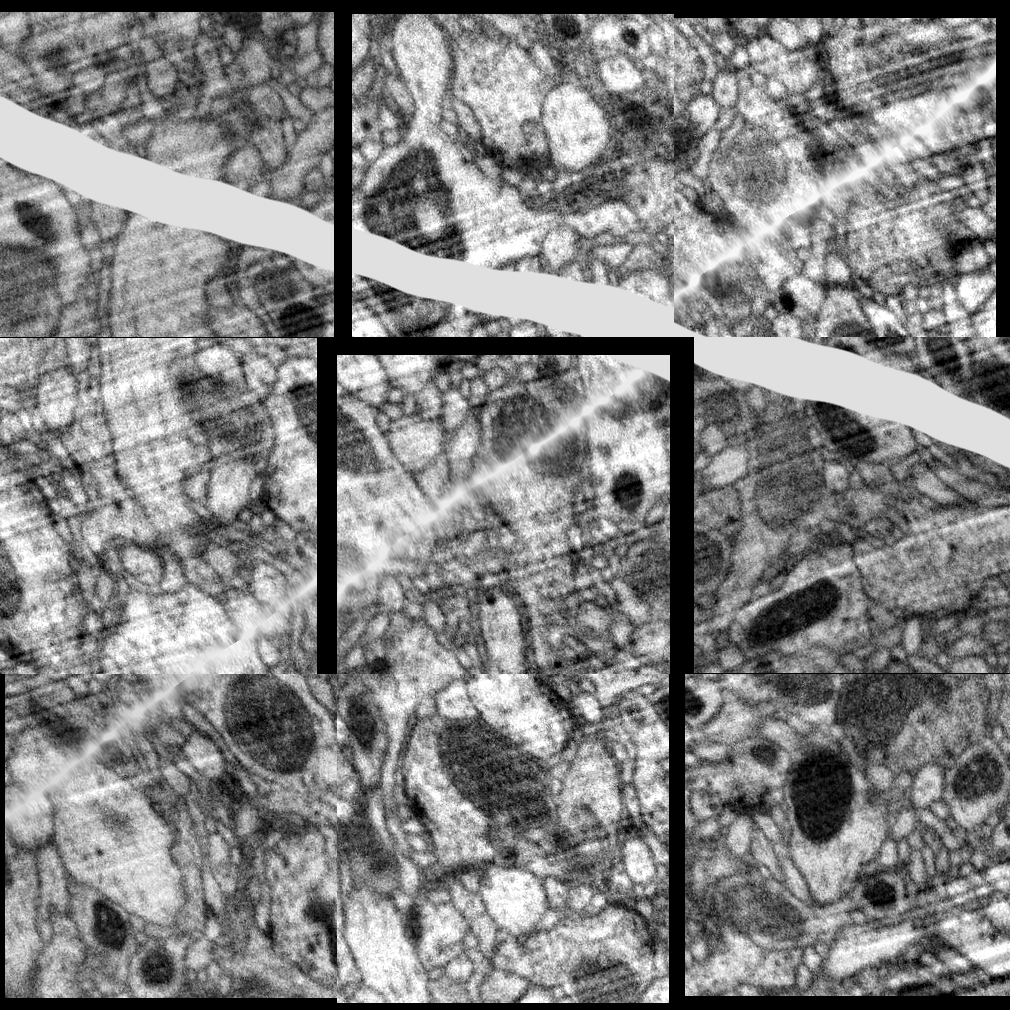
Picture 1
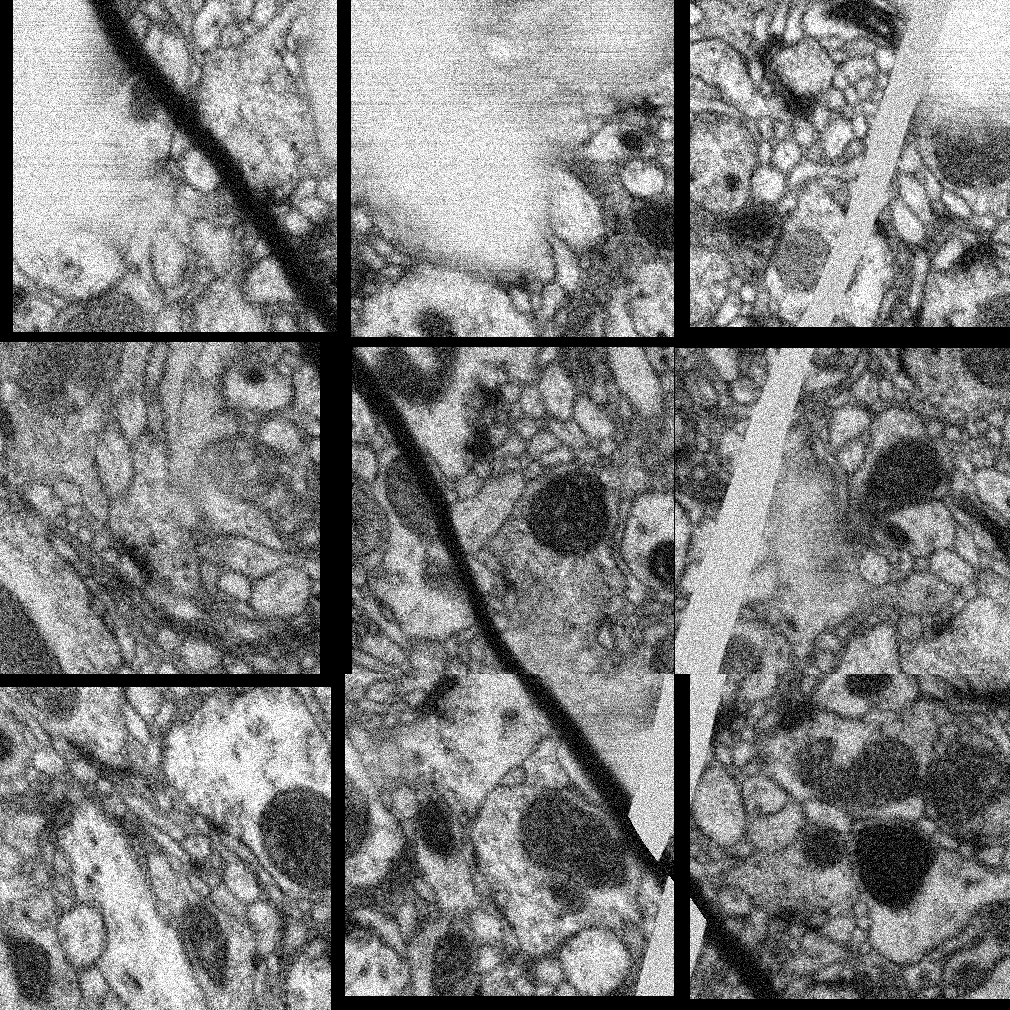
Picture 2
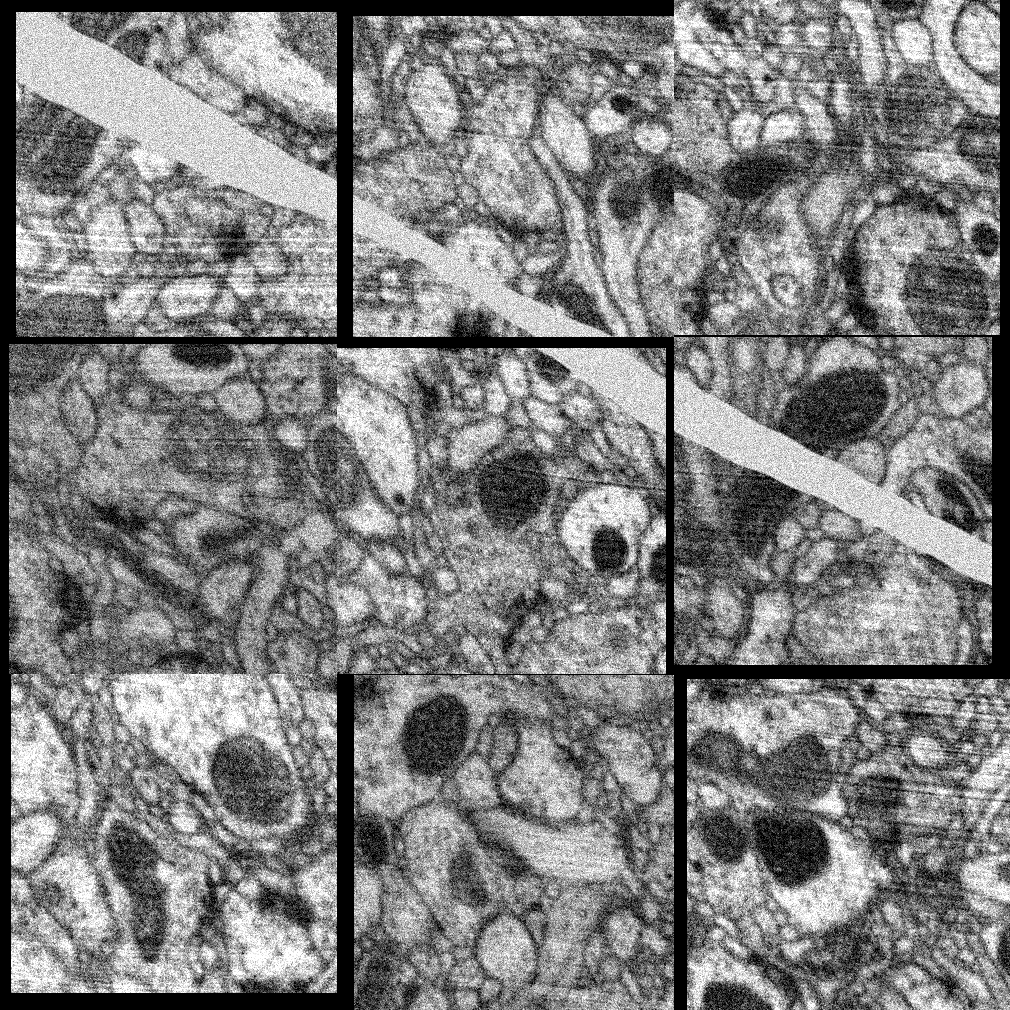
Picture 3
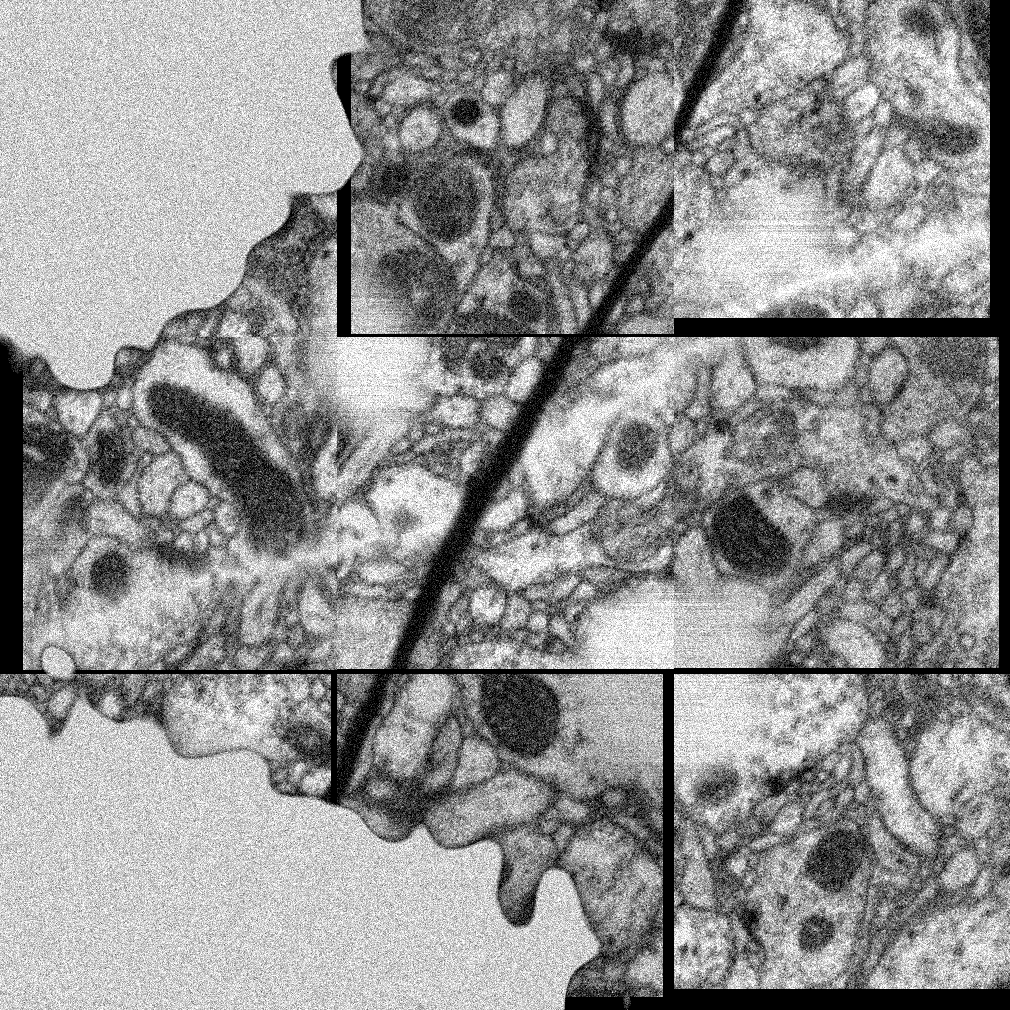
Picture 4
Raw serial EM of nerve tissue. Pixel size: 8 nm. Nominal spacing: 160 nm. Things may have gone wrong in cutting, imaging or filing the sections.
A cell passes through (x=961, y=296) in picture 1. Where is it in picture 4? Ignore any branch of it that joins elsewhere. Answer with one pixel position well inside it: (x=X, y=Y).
(x=77, y=409)

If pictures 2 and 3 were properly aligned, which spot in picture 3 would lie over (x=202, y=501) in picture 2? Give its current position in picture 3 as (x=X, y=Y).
(x=172, y=475)

